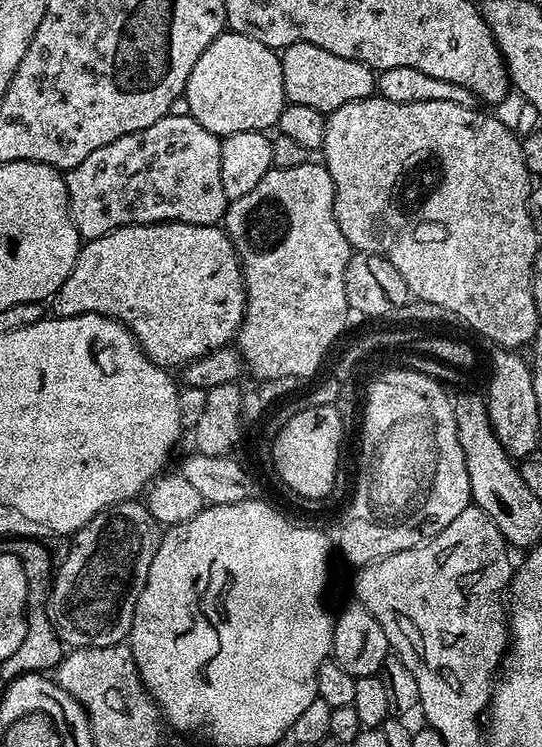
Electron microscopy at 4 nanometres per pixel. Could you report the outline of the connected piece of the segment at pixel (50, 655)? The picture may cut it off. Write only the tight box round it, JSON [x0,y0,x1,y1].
[2,538,66,678]

